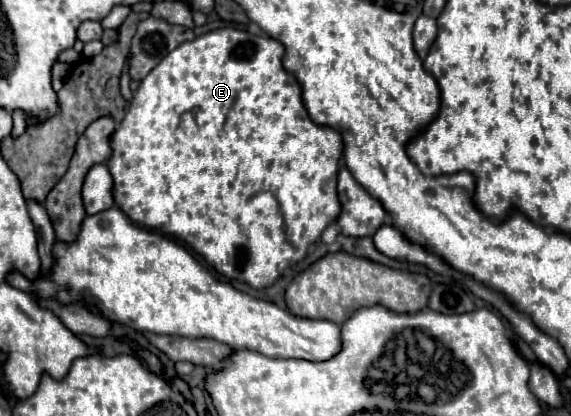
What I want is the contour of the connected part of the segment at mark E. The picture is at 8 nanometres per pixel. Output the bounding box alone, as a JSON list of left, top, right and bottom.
[108,27,344,289]

